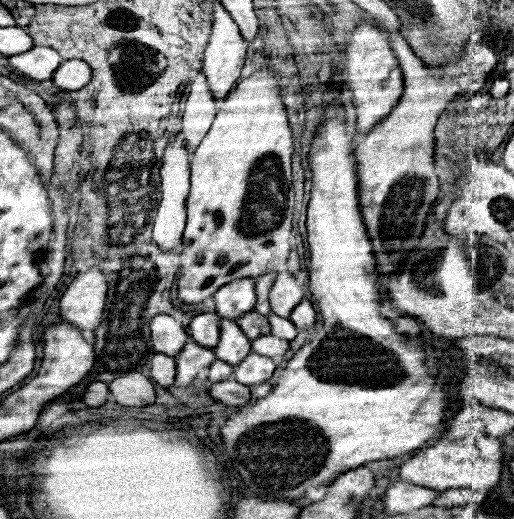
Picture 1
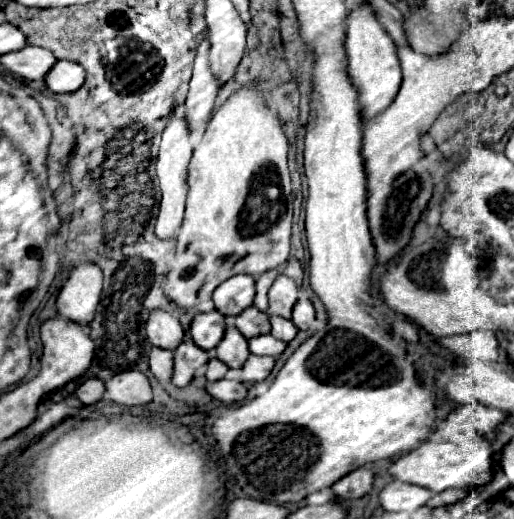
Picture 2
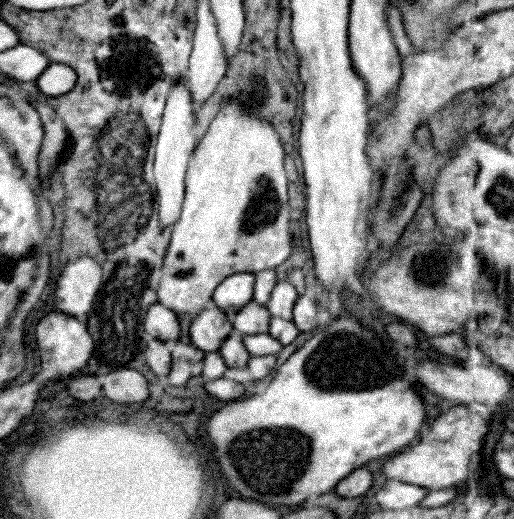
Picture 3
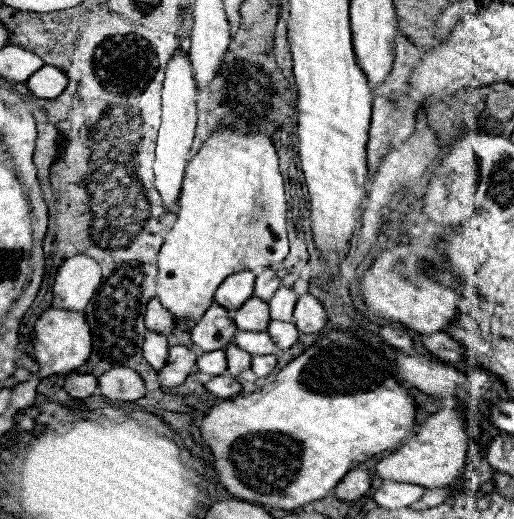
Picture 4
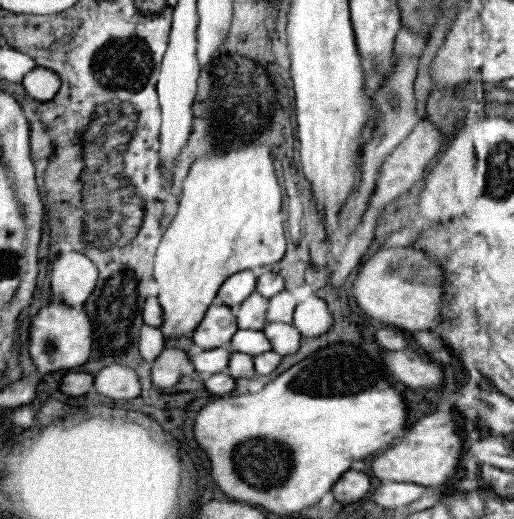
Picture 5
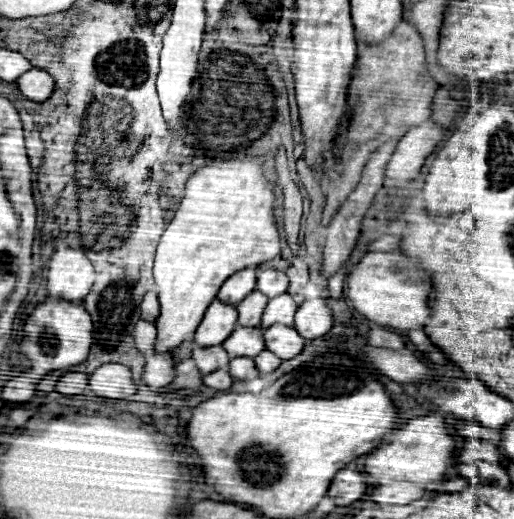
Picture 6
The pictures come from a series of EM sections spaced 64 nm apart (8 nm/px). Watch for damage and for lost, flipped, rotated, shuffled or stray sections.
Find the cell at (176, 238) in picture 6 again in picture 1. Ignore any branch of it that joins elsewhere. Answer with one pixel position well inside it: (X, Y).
(240, 212)

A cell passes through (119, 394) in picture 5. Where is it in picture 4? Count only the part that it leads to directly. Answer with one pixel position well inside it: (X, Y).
(121, 384)

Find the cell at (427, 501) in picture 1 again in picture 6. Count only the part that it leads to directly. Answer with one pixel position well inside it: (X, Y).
(389, 493)

